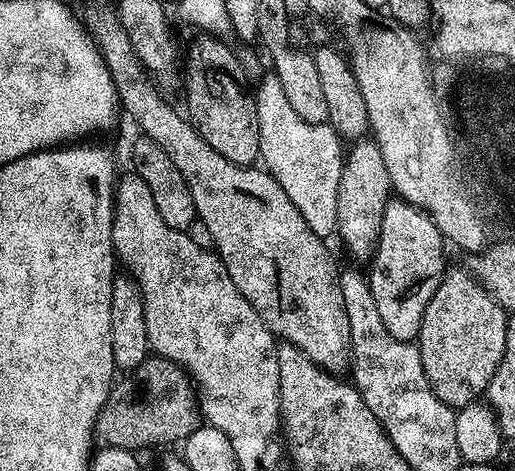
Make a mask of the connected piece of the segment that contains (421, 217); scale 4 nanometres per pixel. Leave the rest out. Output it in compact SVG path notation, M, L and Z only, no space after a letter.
M401 198L391 199L382 215L378 248L368 264L368 279L376 310L380 310L380 319L392 338L417 341L424 322L424 310L428 310L436 286L440 286L448 271L442 247L442 235L429 214Z

